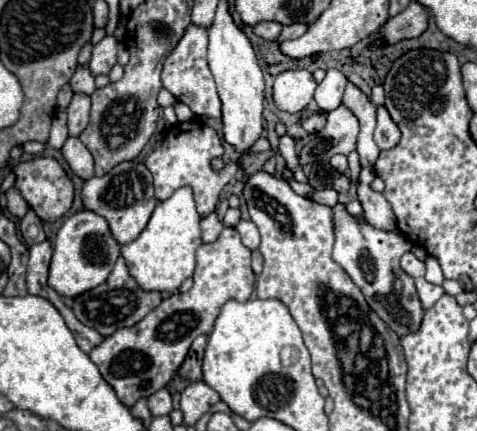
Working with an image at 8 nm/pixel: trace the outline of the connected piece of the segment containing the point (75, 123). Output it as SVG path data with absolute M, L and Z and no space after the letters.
M74 94L68 106L68 134L80 136L88 126L88 116L90 116L90 98Z

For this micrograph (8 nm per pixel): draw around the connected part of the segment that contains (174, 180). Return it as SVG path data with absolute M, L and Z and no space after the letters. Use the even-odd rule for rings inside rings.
M190 120L190 122L180 122L174 124L164 142L160 144L160 148L156 148L148 158L146 158L146 166L154 176L154 188L156 188L156 198L158 200L166 200L168 196L172 196L172 192L180 186L192 186L194 188L194 200L196 200L196 208L200 212L200 216L208 216L210 212L216 210L220 192L224 190L224 186L230 182L230 178L238 172L240 164L228 164L222 170L212 170L212 160L214 158L222 158L224 148L222 142L216 134L214 128L206 126L200 120Z

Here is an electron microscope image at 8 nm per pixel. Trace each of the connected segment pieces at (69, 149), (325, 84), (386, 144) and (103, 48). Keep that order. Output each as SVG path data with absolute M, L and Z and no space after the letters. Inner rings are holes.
M68 138L64 148L62 148L62 156L64 160L70 164L72 172L76 176L90 178L94 174L94 158L90 156L88 148L78 140L78 138Z
M338 70L326 72L326 78L318 84L318 88L314 92L314 100L318 102L320 110L330 112L342 104L342 92L346 88L346 80L348 78Z
M384 106L378 108L378 124L374 130L374 142L378 144L380 150L390 150L400 142L400 128L392 122Z
M106 36L104 40L100 40L94 48L92 48L92 60L90 60L90 72L94 76L100 74L108 74L110 68L116 64L116 38L114 36Z

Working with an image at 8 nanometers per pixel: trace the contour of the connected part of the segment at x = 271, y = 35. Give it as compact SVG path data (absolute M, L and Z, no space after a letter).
M264 20L264 22L258 22L252 30L254 30L256 36L260 36L264 40L276 40L276 36L282 30L282 24L278 24L278 22L266 22Z

